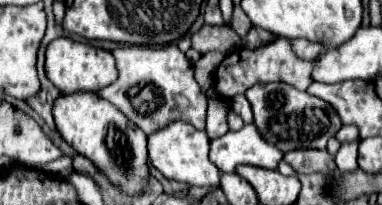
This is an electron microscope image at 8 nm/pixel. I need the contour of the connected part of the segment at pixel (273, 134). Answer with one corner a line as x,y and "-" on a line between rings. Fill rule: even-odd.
280,82
256,84
246,90
246,98
254,112
254,124
266,142
270,144
294,142
294,146
278,146
282,152
296,150
296,148
320,148
322,150
326,148
328,138
336,136
336,132
342,126
340,116
328,102
316,96
310,96
308,92
296,90
288,84
280,84

